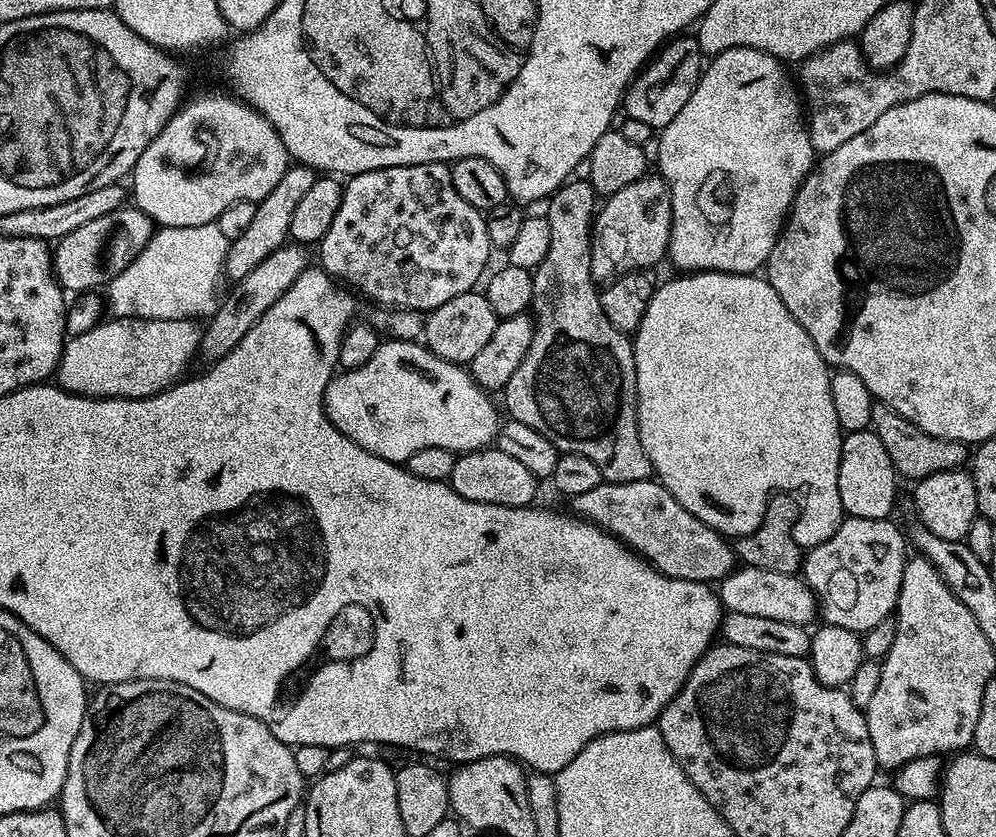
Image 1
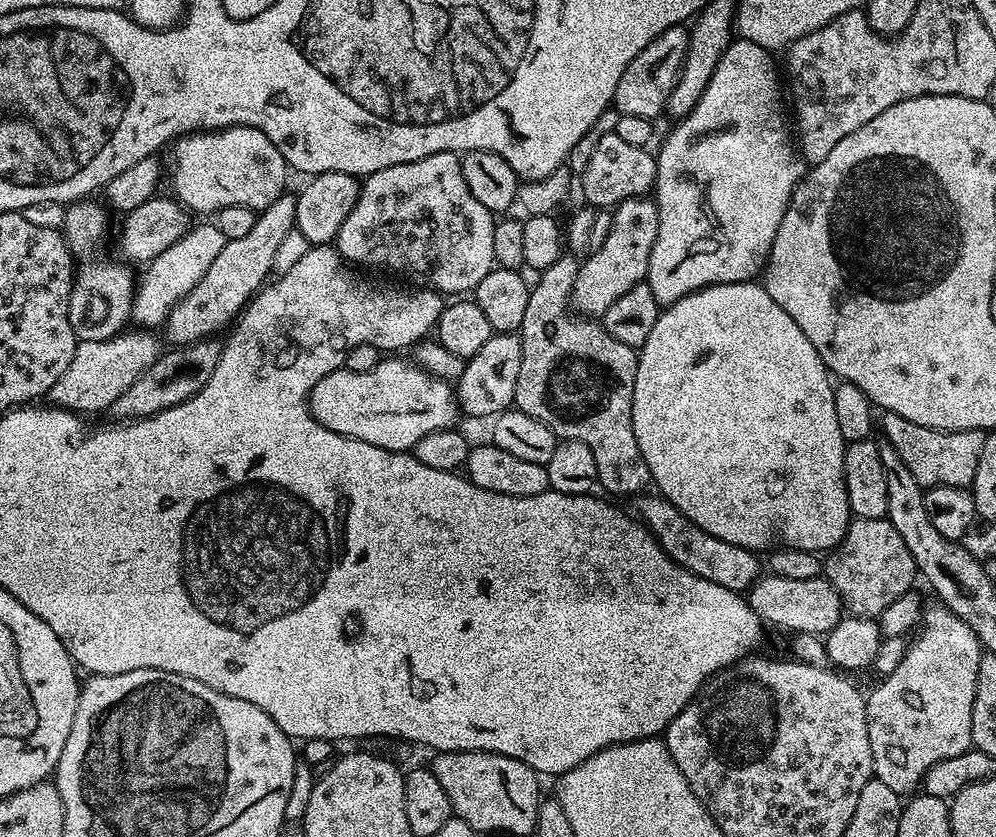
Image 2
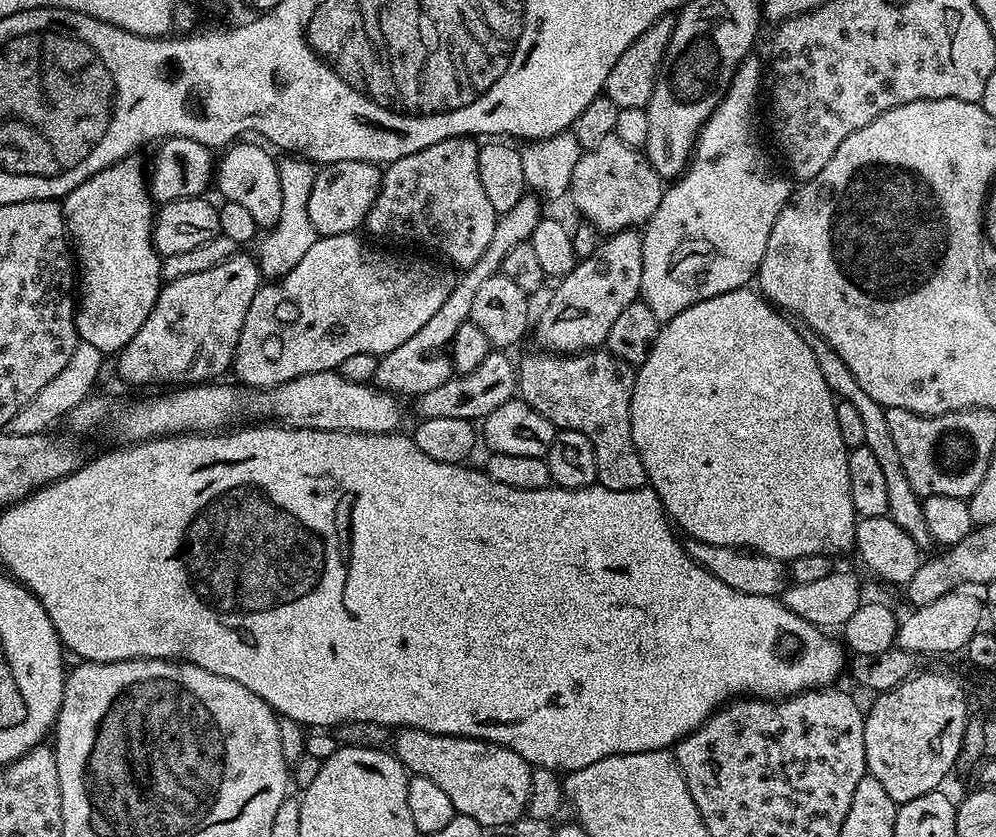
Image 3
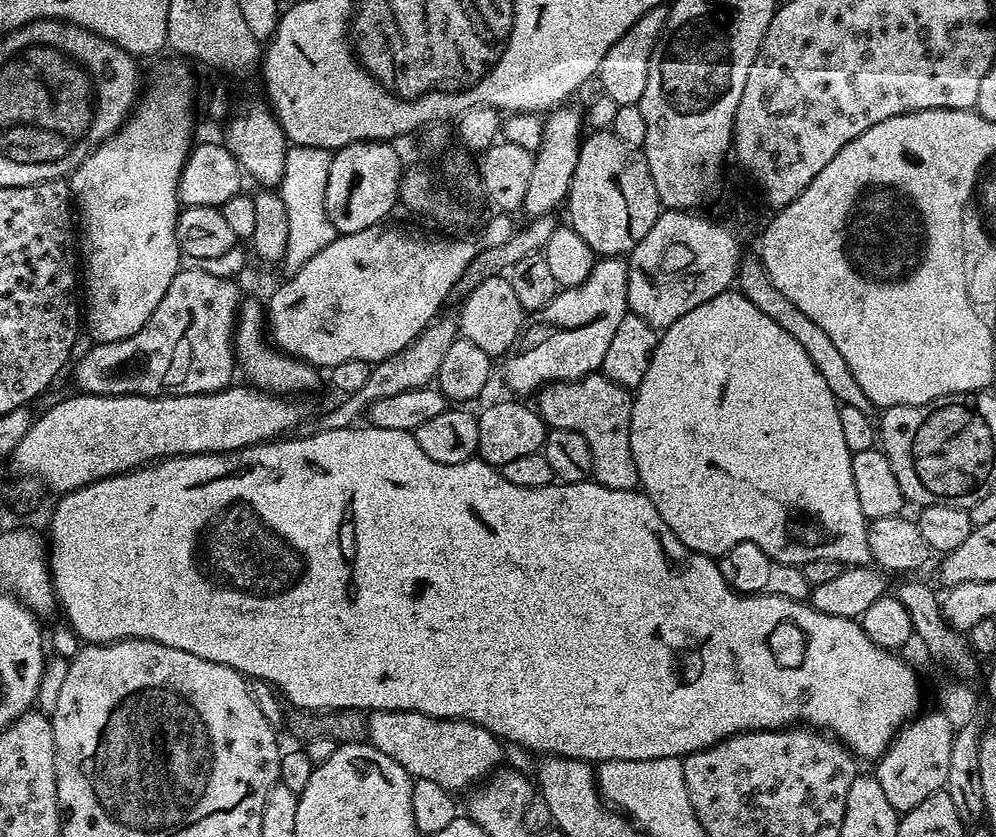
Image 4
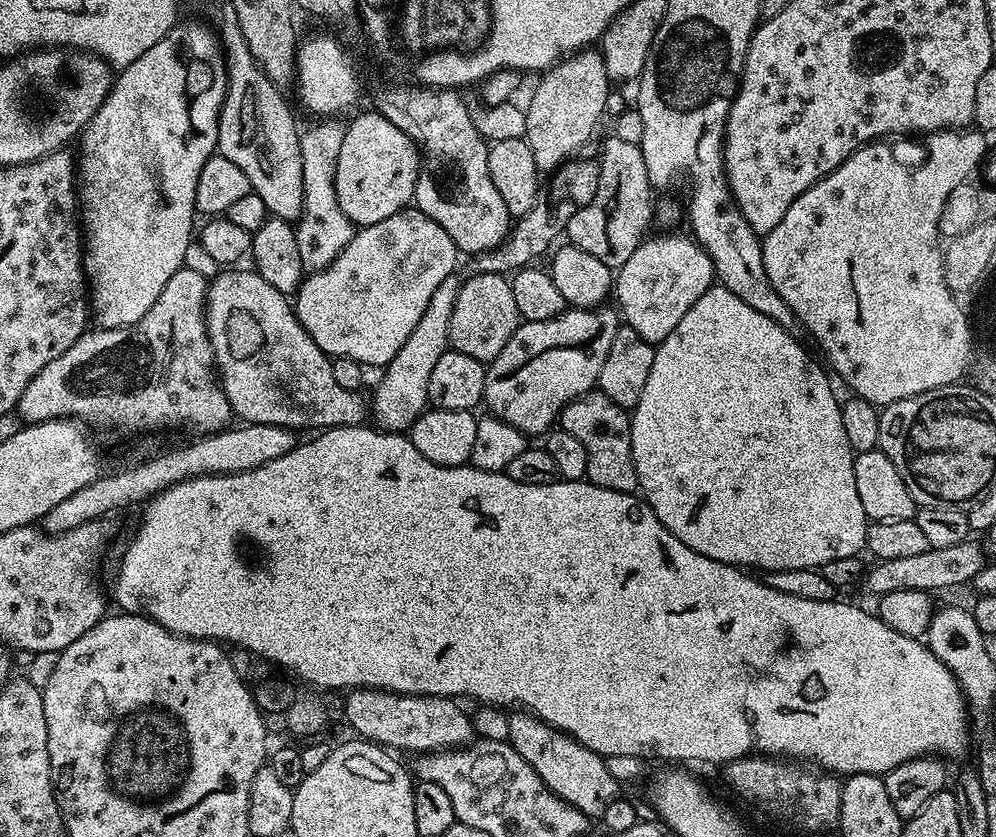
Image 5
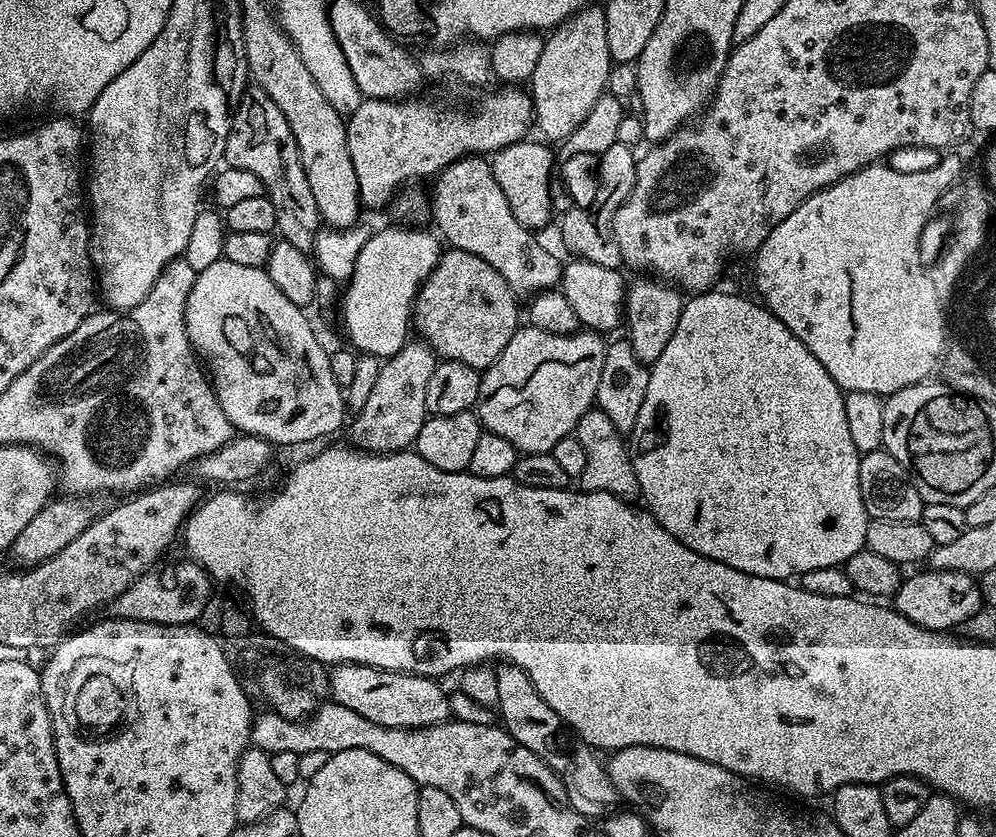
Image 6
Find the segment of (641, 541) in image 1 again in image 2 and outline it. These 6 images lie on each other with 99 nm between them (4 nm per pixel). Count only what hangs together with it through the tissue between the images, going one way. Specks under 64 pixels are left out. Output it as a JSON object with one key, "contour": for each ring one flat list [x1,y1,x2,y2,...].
{"contour":[[644,494,635,501,634,512,642,523,652,531,652,537,662,546,664,553,678,566,698,574,698,578,706,578,710,582,718,582,718,586,726,586,731,592,747,593,748,589,762,575,762,560,751,548,734,546,730,542,722,542,722,538,714,538,714,534,706,534,682,510,659,494]]}

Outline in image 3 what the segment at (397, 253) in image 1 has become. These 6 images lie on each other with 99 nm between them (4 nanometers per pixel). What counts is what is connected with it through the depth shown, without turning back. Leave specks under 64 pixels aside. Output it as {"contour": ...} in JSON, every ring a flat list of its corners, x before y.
{"contour":[[455,136,387,165,380,178,378,198,368,211,369,234,392,244,413,244,437,252,460,270,474,266,490,246,498,219,486,198,482,178,478,178,479,153,480,144,473,137]]}

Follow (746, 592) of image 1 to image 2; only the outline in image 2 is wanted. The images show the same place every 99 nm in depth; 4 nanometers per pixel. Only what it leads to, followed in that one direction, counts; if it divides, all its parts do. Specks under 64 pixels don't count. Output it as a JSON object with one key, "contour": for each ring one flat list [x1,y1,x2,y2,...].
{"contour":[[764,574,748,589,746,599,765,625,785,628,788,634,801,632,823,637,842,619,840,595,828,579,820,576,800,580]]}

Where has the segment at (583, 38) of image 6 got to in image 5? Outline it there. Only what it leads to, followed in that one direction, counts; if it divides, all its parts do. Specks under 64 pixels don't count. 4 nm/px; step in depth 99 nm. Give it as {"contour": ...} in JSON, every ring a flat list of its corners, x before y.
{"contour":[[581,50,565,55,564,59,552,65,537,80,540,81,537,82,528,104,526,103,524,139,528,141,530,150,534,154,537,168,541,173,552,174,565,161,572,160,579,153,576,151,595,134,596,127,599,126,600,119,604,116,604,107,608,104,610,81,606,74,604,57,596,50]]}

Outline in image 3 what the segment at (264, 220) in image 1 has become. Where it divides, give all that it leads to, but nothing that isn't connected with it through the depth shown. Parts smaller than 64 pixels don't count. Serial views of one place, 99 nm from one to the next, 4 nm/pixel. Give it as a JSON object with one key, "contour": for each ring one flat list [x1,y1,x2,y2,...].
{"contour":[[237,254,231,256,229,260,224,260,218,266,210,266,210,270,198,270,194,274,184,273,176,280,168,280,167,283,161,287,158,298,154,302,154,310,150,310,150,318,146,318,146,322,142,322,142,330,138,330,138,334,134,334,134,338,120,353,118,360,120,360,120,376,128,384,174,384,170,386,184,386,184,385,198,385,207,384,215,381,224,371,233,367,236,359,236,347,238,346,238,338,240,331,244,329,246,322,246,310,250,310,250,302,254,302,254,294,259,290,262,283,259,266,257,261,251,255,243,256]]}

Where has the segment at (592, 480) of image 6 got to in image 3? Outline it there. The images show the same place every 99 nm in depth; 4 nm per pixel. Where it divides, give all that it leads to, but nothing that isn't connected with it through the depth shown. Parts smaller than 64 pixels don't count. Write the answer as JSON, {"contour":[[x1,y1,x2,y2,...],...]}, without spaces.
{"contour":[[535,350,518,360,518,396,538,410,557,430,578,430,590,438,596,459,596,483,610,490,638,490,645,487,648,475,632,437,632,391,637,369,607,350,589,350,575,354,545,354]]}

